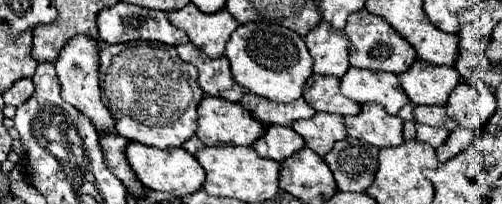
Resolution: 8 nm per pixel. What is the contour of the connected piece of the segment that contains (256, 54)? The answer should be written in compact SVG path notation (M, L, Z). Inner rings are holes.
M242 24L230 36L226 58L232 64L234 80L252 94L274 102L292 102L300 98L302 88L312 74L312 56L304 40L280 24Z

